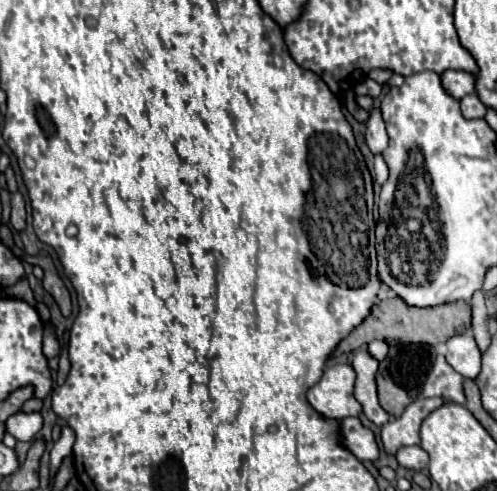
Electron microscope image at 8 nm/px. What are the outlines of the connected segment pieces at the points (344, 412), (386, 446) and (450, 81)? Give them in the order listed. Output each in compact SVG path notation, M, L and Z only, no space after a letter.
M333 364L325 368L321 380L309 388L307 402L329 420L343 420L361 412L353 396L355 370L349 364Z
M419 398L411 402L399 418L387 422L381 428L383 450L393 456L403 446L419 444L419 426L423 418L431 414L435 408L439 408L443 402L445 402L443 398Z
M445 70L441 74L441 82L443 82L445 90L457 100L461 100L463 96L467 96L475 90L473 74L465 72L465 70Z

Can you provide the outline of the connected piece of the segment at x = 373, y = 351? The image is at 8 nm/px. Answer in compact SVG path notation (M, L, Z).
M375 340L375 342L371 342L371 344L367 346L367 350L369 350L369 354L371 354L375 360L379 360L379 362L387 356L387 344L385 344L383 340Z

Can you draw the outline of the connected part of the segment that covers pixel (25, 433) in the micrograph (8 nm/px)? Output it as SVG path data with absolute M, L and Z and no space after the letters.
M19 412L7 420L7 432L21 442L31 442L43 426L41 412Z

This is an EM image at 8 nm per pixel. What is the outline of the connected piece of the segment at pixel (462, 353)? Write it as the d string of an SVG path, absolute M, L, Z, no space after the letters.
M457 334L447 340L447 362L465 378L475 378L481 366L481 352L471 334Z

